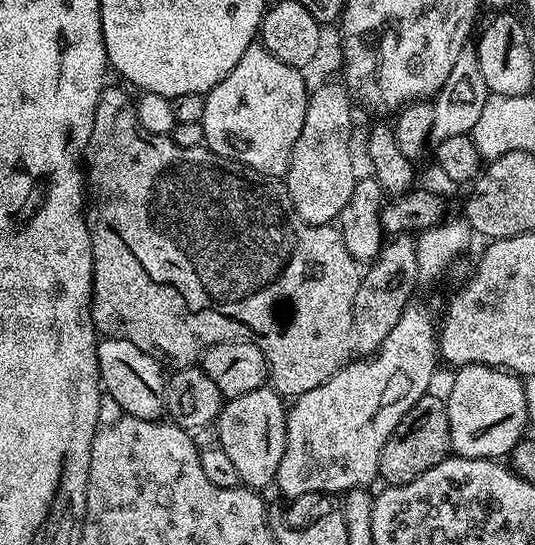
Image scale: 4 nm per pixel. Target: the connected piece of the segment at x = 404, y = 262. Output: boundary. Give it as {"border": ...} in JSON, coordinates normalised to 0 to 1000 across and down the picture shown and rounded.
{"border":[[[740,431],[720,448],[693,481],[679,495],[669,541],[662,545],[662,633],[675,650],[693,651],[718,633],[721,615],[736,607],[736,600],[751,585],[751,571],[772,550],[770,536],[778,530],[778,516],[785,508],[778,444],[768,433]]]}

